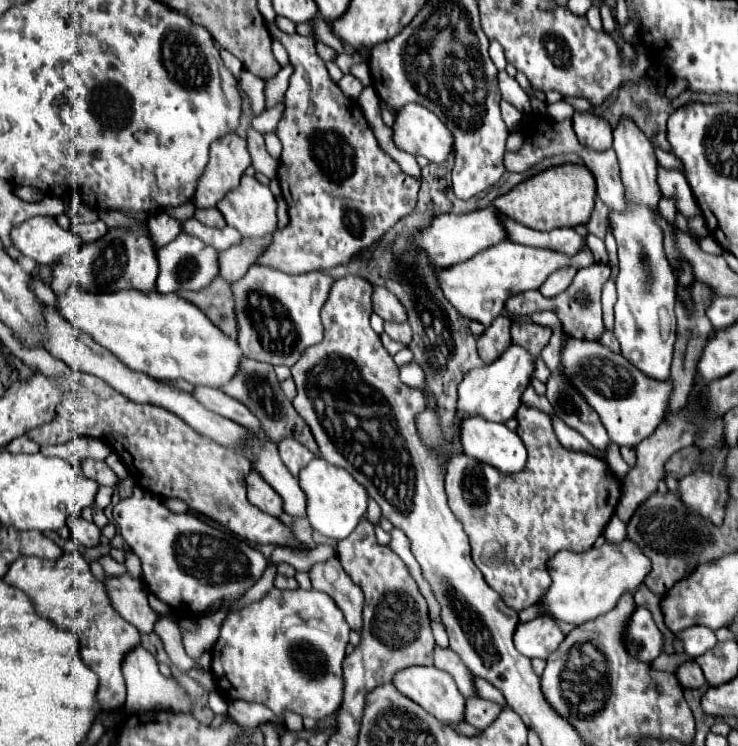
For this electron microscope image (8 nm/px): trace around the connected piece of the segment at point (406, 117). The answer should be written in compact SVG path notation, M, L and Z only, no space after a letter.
M409 104L397 112L393 132L399 148L413 156L425 156L429 162L441 164L453 154L453 134L425 106Z

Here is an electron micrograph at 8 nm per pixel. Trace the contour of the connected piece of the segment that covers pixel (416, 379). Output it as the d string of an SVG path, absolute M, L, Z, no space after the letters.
M409 362L409 364L401 366L399 374L401 374L401 382L405 382L407 386L413 386L413 388L419 388L419 390L425 392L425 380L423 380L421 368L415 362Z

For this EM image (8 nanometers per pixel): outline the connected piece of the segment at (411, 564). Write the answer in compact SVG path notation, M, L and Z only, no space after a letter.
M393 530L391 532L391 550L407 564L407 568L409 568L409 572L411 572L411 576L415 578L415 582L417 582L417 586L419 586L419 590L421 590L421 594L425 596L425 600L427 600L427 604L429 604L429 612L431 612L431 616L433 618L437 618L439 620L439 606L437 606L437 600L433 598L433 594L431 594L431 590L429 590L429 584L423 580L423 576L421 576L421 570L419 570L419 564L417 564L417 560L415 560L415 556L411 554L411 548L409 548L409 540L405 538L405 534L401 532L401 530Z

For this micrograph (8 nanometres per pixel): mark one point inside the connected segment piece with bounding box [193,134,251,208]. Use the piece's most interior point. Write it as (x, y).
(229, 157)

